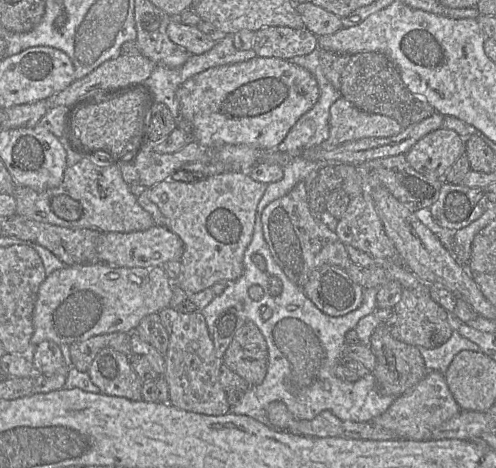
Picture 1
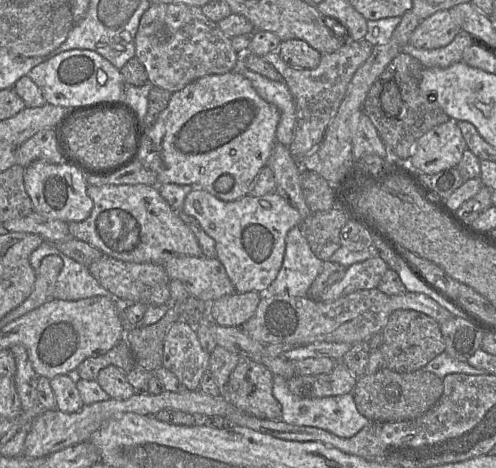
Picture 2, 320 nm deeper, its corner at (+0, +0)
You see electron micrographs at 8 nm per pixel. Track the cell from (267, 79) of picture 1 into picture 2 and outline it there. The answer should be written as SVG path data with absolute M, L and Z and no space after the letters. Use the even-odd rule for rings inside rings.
M240 73L207 75L171 94L167 107L160 112L154 124L145 127L137 159L146 169L156 173L158 185L191 185L192 190L204 189L220 200L235 201L248 195L251 183L266 166L277 142L279 119L278 109L263 100L251 82Z

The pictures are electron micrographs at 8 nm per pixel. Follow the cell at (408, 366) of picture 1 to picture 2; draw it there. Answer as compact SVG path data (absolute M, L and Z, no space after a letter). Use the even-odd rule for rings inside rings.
M385 367L374 374L358 377L351 392L357 410L370 422L399 422L419 417L437 403L442 393L442 379L423 368L398 373Z

